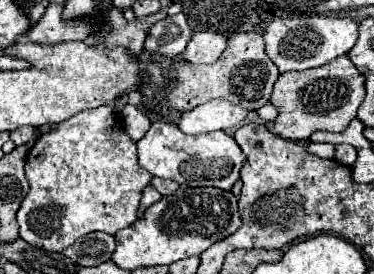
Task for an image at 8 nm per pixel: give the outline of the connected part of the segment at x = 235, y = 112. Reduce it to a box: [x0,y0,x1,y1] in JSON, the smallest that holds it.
[178,98,246,134]

